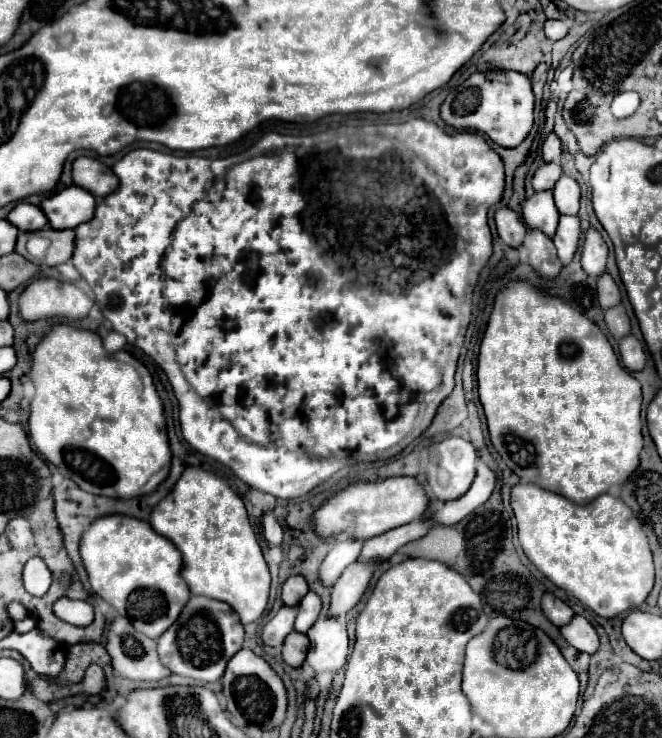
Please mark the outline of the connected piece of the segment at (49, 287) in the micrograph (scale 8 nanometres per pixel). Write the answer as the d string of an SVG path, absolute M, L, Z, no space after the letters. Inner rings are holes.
M56 278L32 280L18 298L24 320L40 320L48 316L78 320L88 316L92 304L94 302L78 286Z

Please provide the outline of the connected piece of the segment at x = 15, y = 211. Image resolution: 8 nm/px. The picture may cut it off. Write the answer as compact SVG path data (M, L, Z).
M18 204L18 206L14 206L6 220L10 224L14 224L20 232L40 230L40 228L44 228L48 224L44 212L34 204Z

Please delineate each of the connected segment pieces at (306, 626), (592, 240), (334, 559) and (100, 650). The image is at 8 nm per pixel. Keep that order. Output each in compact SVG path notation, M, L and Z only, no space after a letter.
M308 592L304 596L304 600L298 604L298 616L294 622L294 630L300 634L308 634L308 630L314 626L314 622L318 620L322 602L314 592Z
M590 226L584 234L584 246L582 246L582 268L588 276L598 278L606 270L606 258L608 258L608 246L602 240L600 232Z
M338 540L336 546L330 548L324 562L320 564L320 570L318 570L320 584L326 588L332 588L336 580L342 576L342 572L358 558L362 550L360 546L362 546L360 540Z
M80 642L80 644L70 646L68 654L66 654L66 668L64 668L62 676L58 678L58 682L62 682L62 684L80 682L84 676L84 670L90 664L98 664L104 670L110 668L110 656L102 644Z

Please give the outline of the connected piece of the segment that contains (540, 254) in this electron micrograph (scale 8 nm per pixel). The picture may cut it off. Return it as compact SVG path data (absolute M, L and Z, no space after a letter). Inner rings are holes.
M530 230L530 234L524 238L522 244L528 250L528 262L530 266L542 276L542 278L554 278L562 264L556 256L556 248L552 238L548 238L544 232L540 230Z

